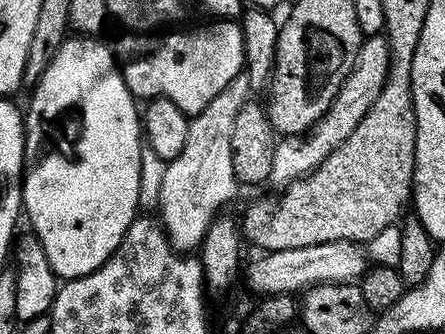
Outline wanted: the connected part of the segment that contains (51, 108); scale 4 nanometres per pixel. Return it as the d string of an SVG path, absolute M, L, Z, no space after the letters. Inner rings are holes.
M69 36L65 38L62 48L58 48L58 56L50 60L46 72L31 91L32 103L26 106L26 137L24 139L24 157L26 169L22 175L22 206L26 218L32 221L31 229L38 236L46 256L50 260L50 268L54 268L57 279L67 280L81 278L94 272L108 257L115 252L118 244L126 236L130 224L138 216L140 205L140 152L142 149L142 114L138 109L137 99L126 88L117 55L111 45L100 42L96 36Z

